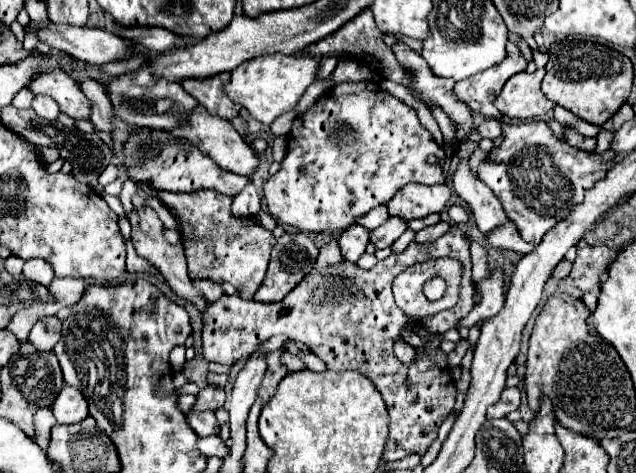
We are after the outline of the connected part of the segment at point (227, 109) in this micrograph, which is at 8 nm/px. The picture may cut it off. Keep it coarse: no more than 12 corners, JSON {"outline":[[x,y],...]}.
{"outline":[[228,72],[186,78],[182,88],[212,116],[232,120],[236,106],[224,92]]}

